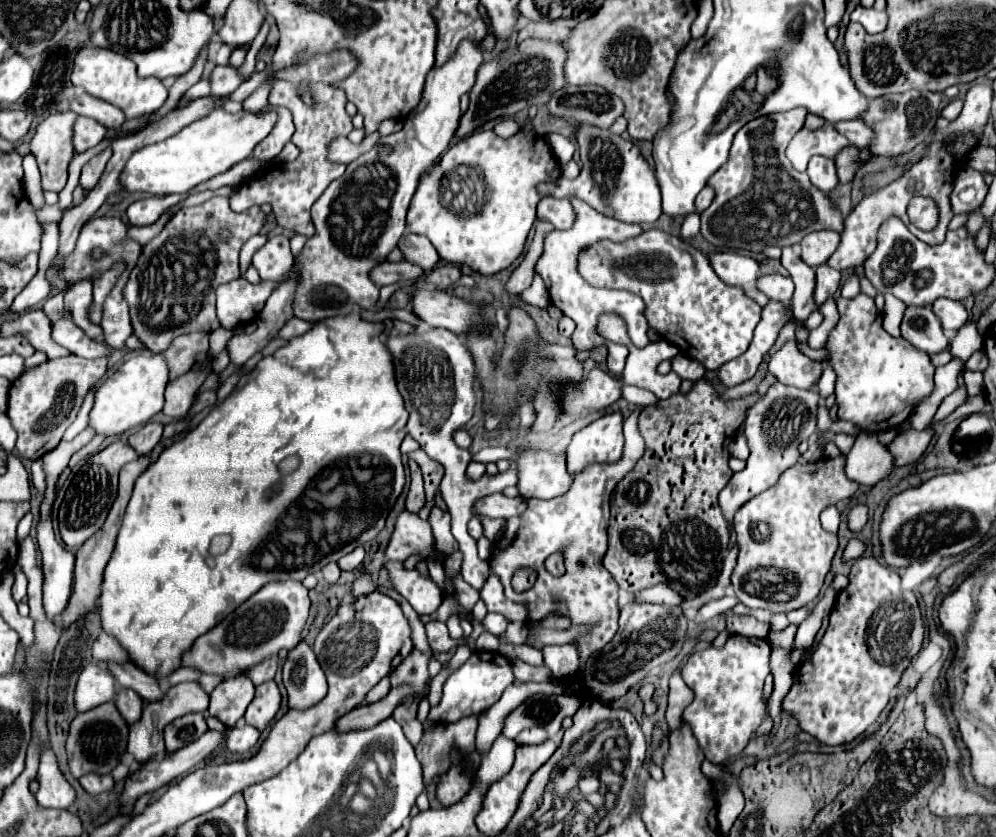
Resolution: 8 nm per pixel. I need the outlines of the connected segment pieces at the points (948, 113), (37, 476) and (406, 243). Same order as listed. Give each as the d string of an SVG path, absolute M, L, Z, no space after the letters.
M953 98L943 110L941 110L941 118L945 118L945 120L955 120L957 116L959 116L959 112L961 112L961 108L963 108L963 100L961 98Z
M35 460L31 466L31 476L33 476L33 484L35 488L43 494L45 492L45 472L43 472L43 462Z
M405 234L401 240L399 240L399 250L403 254L403 258L411 264L417 264L419 268L423 268L425 272L429 272L437 260L439 260L439 254L437 250L433 248L433 244L425 238L425 236L417 236L417 234Z

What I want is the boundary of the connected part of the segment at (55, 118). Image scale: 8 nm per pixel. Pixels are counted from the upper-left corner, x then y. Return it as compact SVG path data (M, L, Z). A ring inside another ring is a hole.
M73 112L49 116L37 126L29 142L29 148L37 158L43 190L61 192L65 188L67 166L73 158L71 132L75 118Z

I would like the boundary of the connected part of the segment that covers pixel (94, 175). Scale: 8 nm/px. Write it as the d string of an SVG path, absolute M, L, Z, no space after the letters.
M107 146L103 152L99 152L97 156L93 156L81 170L81 178L79 178L79 186L83 186L87 192L99 182L99 176L105 170L107 160L111 158L111 148Z

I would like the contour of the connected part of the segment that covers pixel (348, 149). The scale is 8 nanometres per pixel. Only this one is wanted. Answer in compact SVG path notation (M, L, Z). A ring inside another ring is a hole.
M371 134L369 138L365 138L361 144L351 144L345 136L339 136L335 138L331 144L329 144L329 162L341 162L341 164L351 164L355 158L359 158L361 154L369 152L379 140L379 134Z

